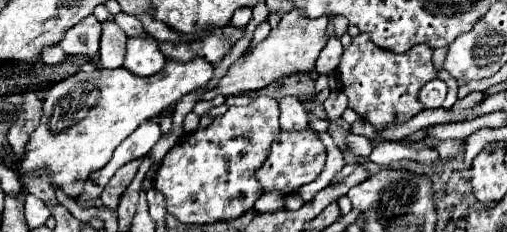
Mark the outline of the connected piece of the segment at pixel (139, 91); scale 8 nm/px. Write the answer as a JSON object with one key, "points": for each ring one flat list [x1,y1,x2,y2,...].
{"points":[[196,56,188,62,168,58,166,66,154,76,134,76,126,68,114,68,114,70,100,68,90,74,78,72,66,80,60,80,52,88,48,88,48,94,44,100,44,114,42,114,40,126,30,136,30,144,26,144,26,152,20,160,20,172,22,174,28,174,32,170,36,174,48,172,52,176,54,188,62,188,68,197,77,198,82,192,88,176,94,170,108,164,114,148,126,136,130,136,130,132,134,132,134,128,138,128,138,124,160,116,164,110,174,106,184,94,206,86,212,80,212,76,214,76,214,64,204,60,202,56]]}

